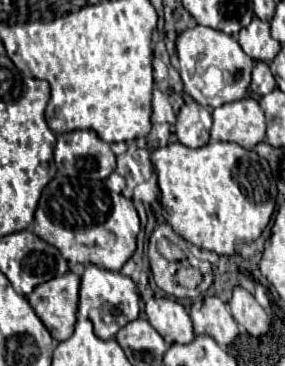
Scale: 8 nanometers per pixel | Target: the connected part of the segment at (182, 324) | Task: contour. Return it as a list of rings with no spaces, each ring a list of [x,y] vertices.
[[[168,297],[150,299],[146,303],[146,315],[150,325],[162,335],[168,345],[190,343],[194,339],[192,319],[180,303]]]

